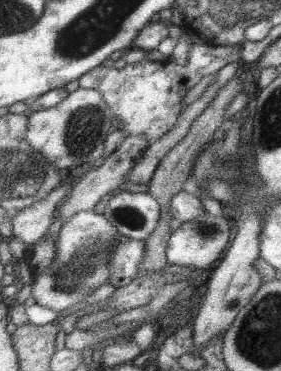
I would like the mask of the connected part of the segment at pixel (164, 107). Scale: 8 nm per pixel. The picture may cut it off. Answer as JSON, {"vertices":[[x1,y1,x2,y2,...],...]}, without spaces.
{"vertices":[[169,28,169,37,175,42,181,35,189,37,190,46,186,63,178,65,174,61,143,60,136,64,126,63,122,69,95,66,78,78,80,88,98,91,109,109,119,121,119,130,125,136,143,136,148,145,170,132,185,109,181,100,189,87,198,83,202,76,217,72,230,61,240,61,241,44,228,46,208,44,193,39,184,28]]}

